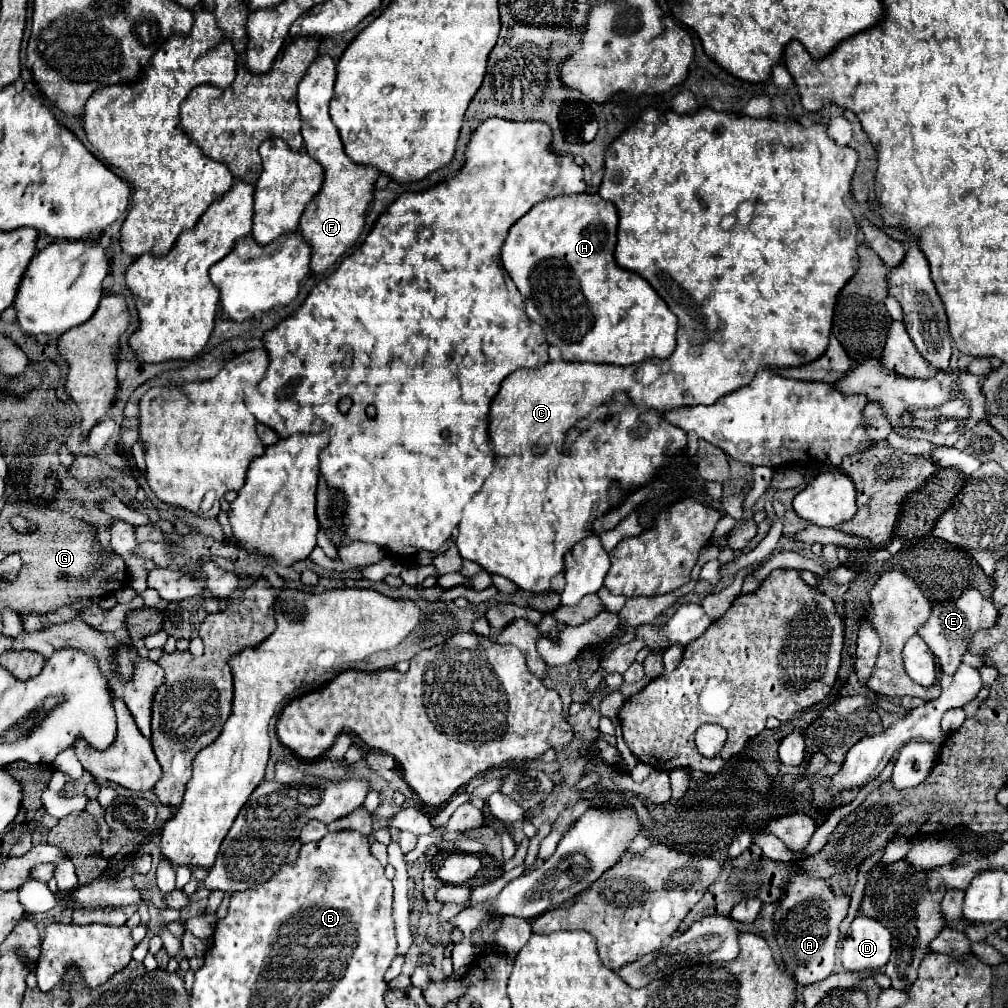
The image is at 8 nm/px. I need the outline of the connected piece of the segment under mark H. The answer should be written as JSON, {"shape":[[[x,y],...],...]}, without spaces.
{"shape":[[[580,193],[580,195],[562,195],[562,197],[554,197],[554,199],[546,199],[542,203],[538,203],[528,215],[524,215],[522,219],[518,219],[512,229],[506,233],[504,245],[502,245],[502,263],[504,269],[510,273],[512,281],[516,283],[518,291],[524,297],[524,309],[526,315],[530,317],[530,321],[538,323],[550,345],[560,347],[562,351],[562,359],[564,361],[592,361],[592,363],[612,363],[612,365],[632,365],[632,363],[640,363],[652,357],[668,357],[674,347],[676,347],[676,331],[678,331],[678,319],[676,315],[668,309],[668,305],[662,301],[662,297],[648,285],[648,281],[644,281],[640,275],[632,273],[630,269],[622,269],[616,265],[614,257],[612,257],[612,245],[616,245],[616,227],[618,227],[618,213],[616,207],[610,201],[604,201],[598,193]]]}

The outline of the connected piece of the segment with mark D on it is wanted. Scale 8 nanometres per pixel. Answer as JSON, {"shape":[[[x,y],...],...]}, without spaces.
{"shape":[[[858,915],[842,945],[842,965],[846,971],[874,971],[886,965],[890,951],[890,931],[882,923]]]}

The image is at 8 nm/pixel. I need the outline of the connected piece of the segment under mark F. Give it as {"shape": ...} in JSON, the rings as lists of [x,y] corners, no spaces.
{"shape":[[[318,55],[308,73],[298,85],[298,109],[302,119],[302,137],[308,155],[312,155],[324,169],[324,185],[320,193],[308,203],[300,217],[300,235],[310,245],[310,271],[324,273],[328,271],[342,253],[356,243],[358,235],[364,229],[364,213],[368,209],[368,201],[372,199],[374,183],[378,179],[378,169],[356,165],[344,153],[338,129],[334,127],[328,115],[328,103],[334,97],[334,81],[336,81],[336,65],[332,57]]]}

